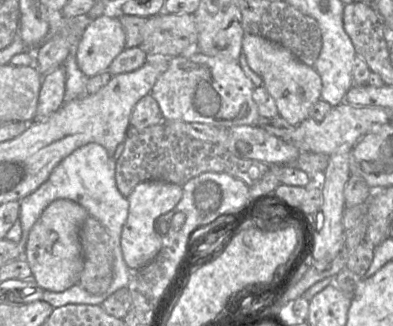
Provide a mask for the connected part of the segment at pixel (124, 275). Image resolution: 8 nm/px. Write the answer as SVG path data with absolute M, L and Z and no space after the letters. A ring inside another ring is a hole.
M124 142L117 146L113 156L110 156L108 151L97 143L88 143L81 146L63 159L37 190L20 201L19 221L22 227L22 236L18 245L20 246L21 257L25 252L30 230L48 205L57 199L69 199L83 206L90 216L97 218L104 225L111 239L114 254L114 278L109 288L98 295L90 294L79 284L63 292L43 291L42 300L48 302L53 308L68 304L101 305L114 292L127 287L133 276L134 271L125 263L121 249L121 234L128 218L129 201L118 190L115 178L116 162L123 150Z

